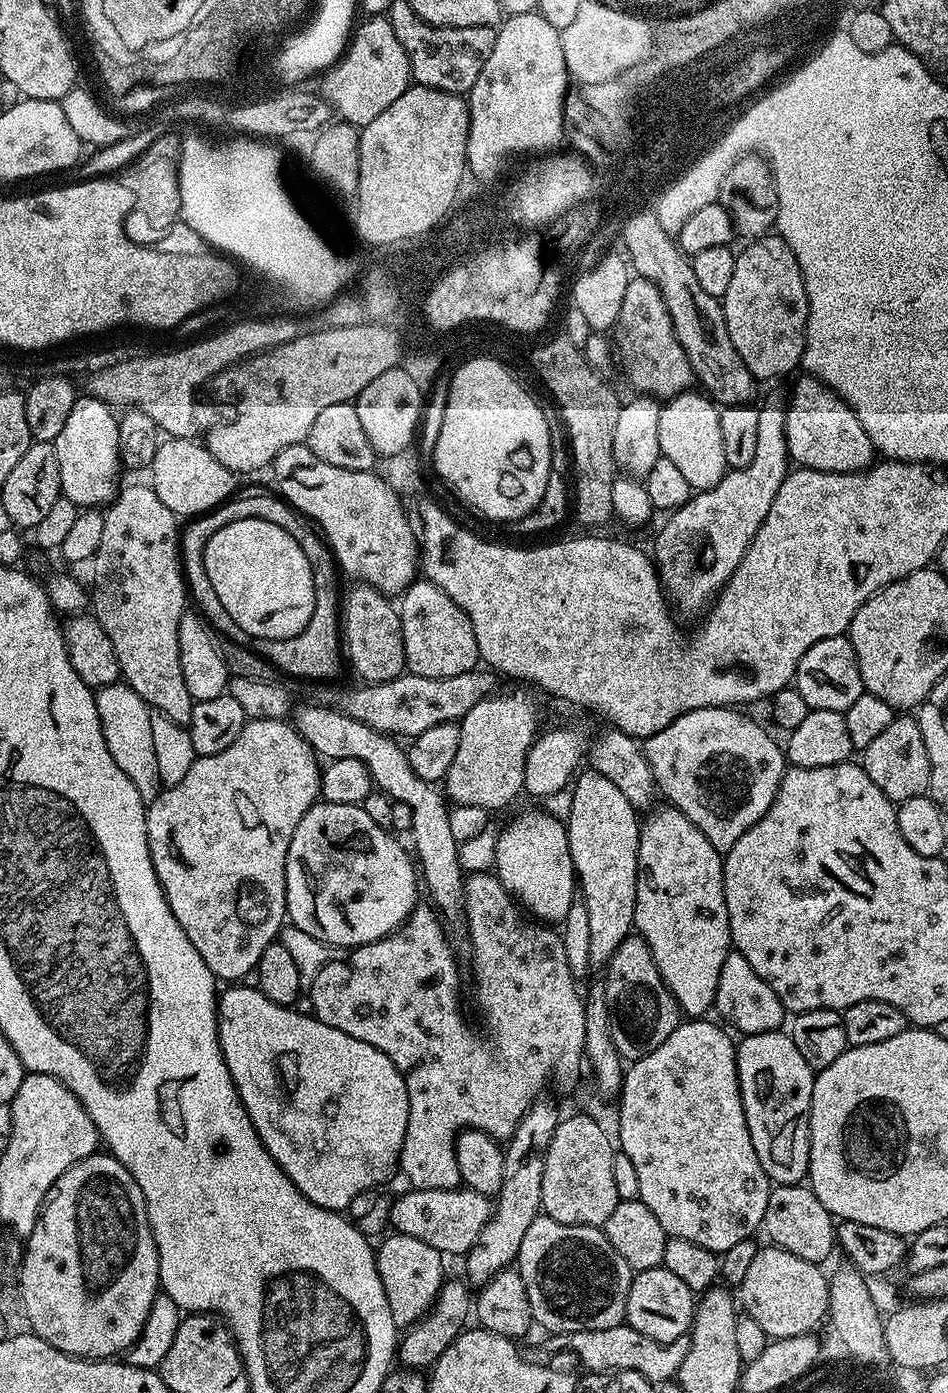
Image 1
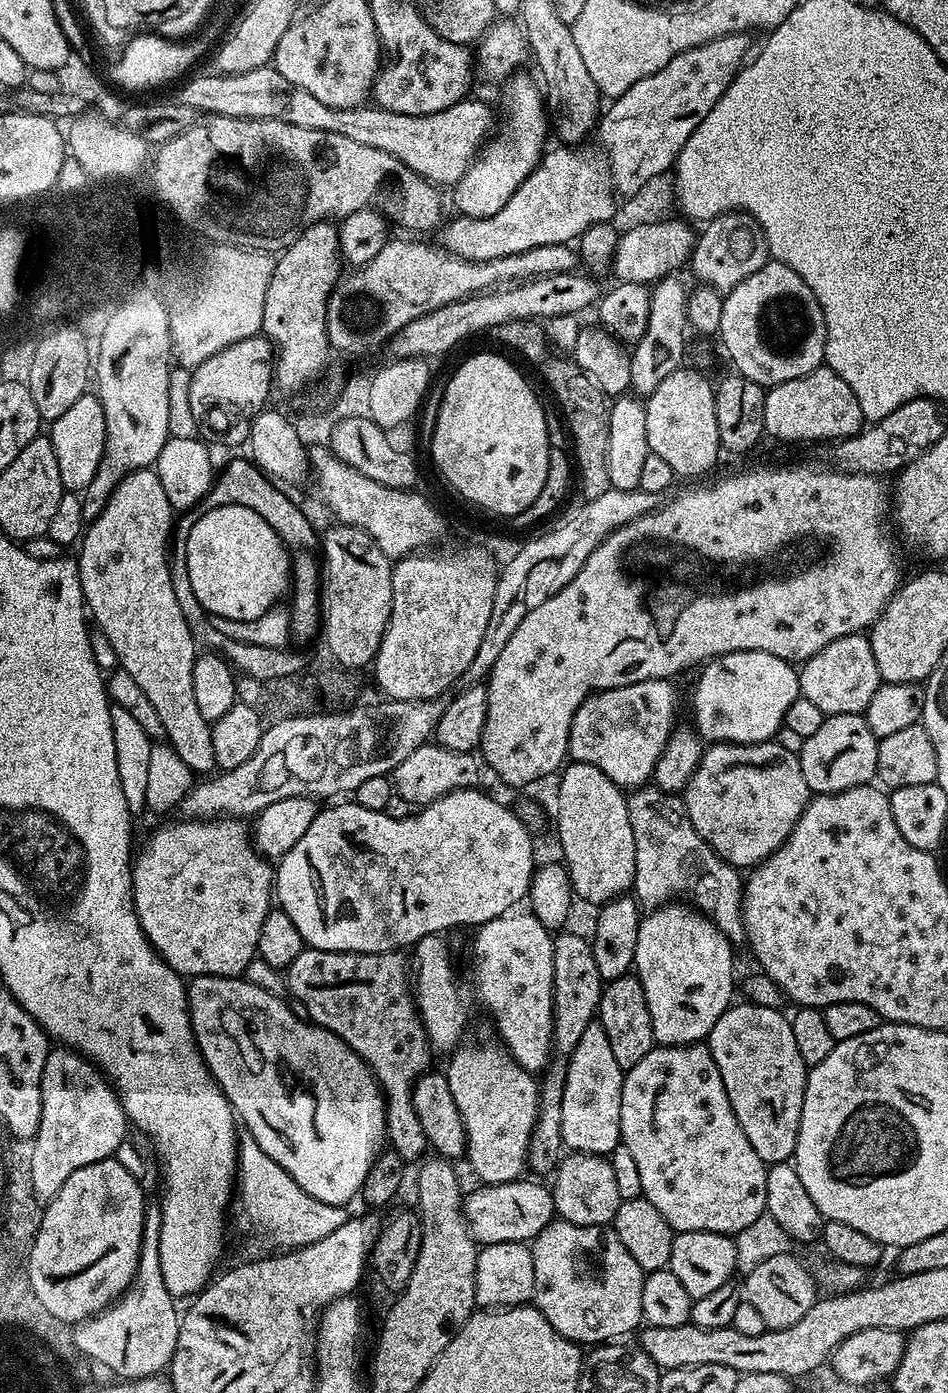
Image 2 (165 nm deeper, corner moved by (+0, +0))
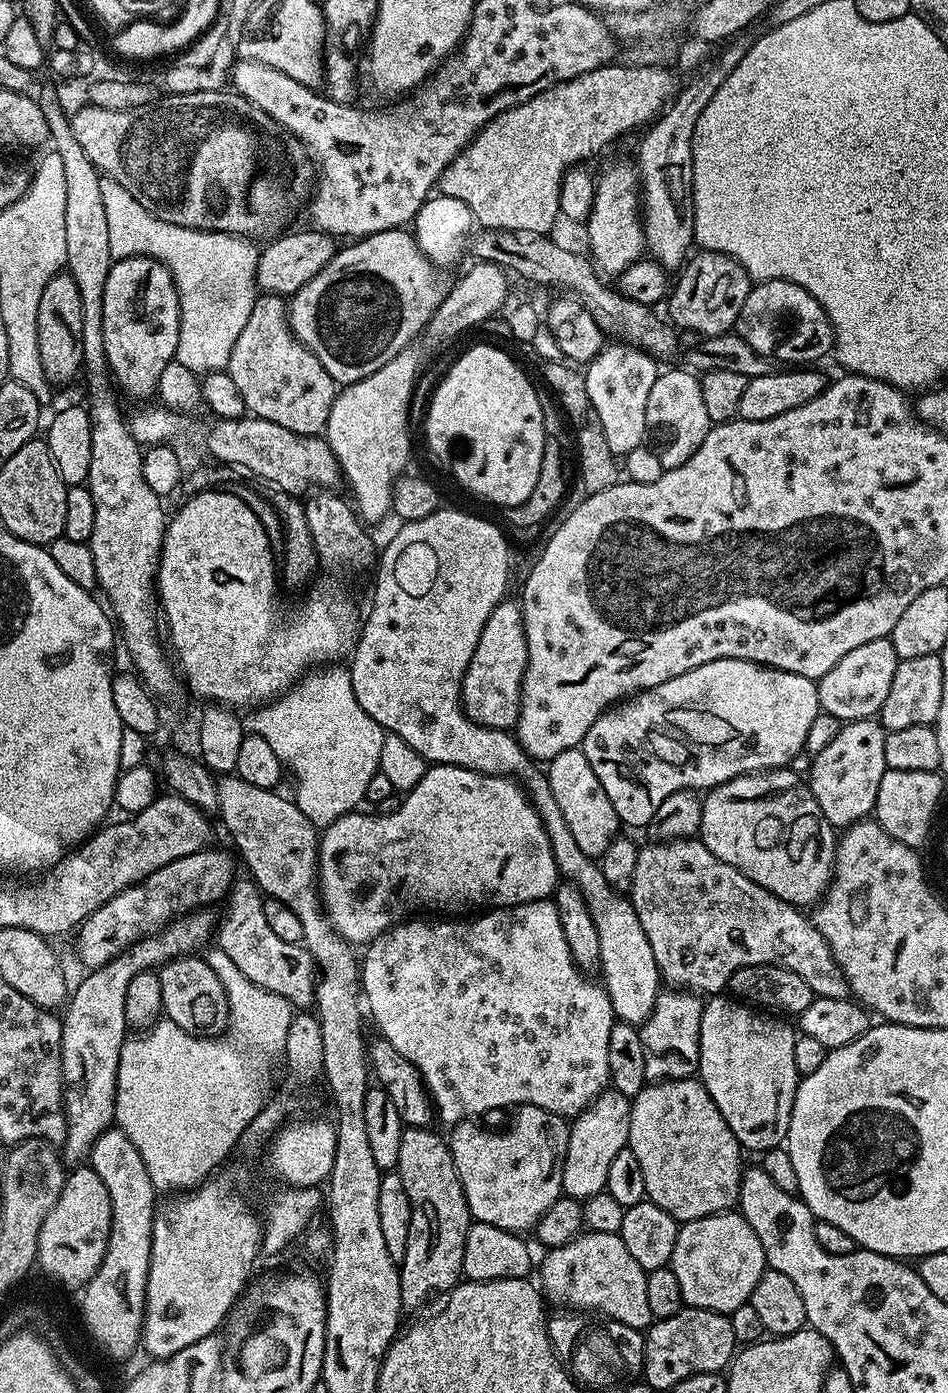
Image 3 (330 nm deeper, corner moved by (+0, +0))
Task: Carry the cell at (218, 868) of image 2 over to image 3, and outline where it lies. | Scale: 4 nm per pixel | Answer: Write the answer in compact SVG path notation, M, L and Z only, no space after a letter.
M197 910L194 912L189 912L187 916L181 916L167 924L160 929L159 932L145 936L143 939L136 941L135 944L130 945L122 955L117 956L116 959L111 960L102 966L101 968L93 968L87 973L88 977L81 982L80 985L75 985L74 991L66 1002L66 1009L68 1010L62 1014L62 1019L60 1025L62 1026L62 1042L60 1043L60 1061L62 1062L62 1074L64 1075L64 1117L68 1125L66 1126L66 1138L62 1145L62 1156L69 1165L76 1166L81 1162L87 1161L92 1154L92 1147L94 1142L104 1131L108 1128L113 1127L116 1118L116 1079L118 1078L118 1058L122 1054L122 1046L126 1039L126 1033L129 1031L130 1025L128 1019L126 1018L126 990L130 990L130 982L135 978L140 972L146 972L155 969L157 966L176 959L178 956L186 956L195 953L197 950L203 949L205 945L213 939L214 936L214 920L212 924L212 916L208 910Z

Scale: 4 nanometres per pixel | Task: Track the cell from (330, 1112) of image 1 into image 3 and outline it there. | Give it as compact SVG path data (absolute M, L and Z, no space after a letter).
M200 954L178 956L158 968L162 986L162 1012L192 1036L218 1036L228 1026L226 990L207 959Z

